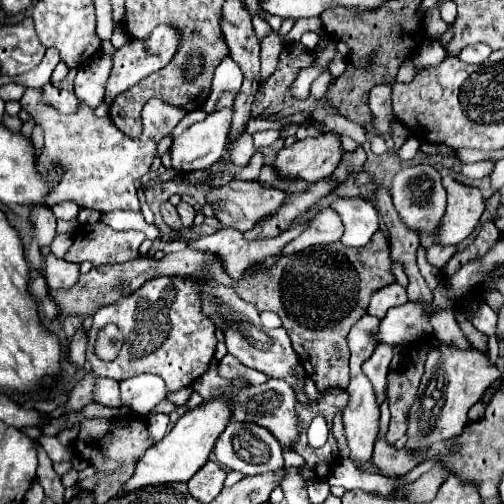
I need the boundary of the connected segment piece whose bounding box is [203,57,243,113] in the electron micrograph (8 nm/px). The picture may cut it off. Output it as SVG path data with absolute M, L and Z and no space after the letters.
M227 57L227 59L225 59L225 61L215 69L213 89L211 89L211 93L209 93L209 97L207 97L205 105L203 105L203 109L205 109L207 113L211 113L211 111L213 111L213 107L215 107L215 103L219 101L221 93L223 93L223 91L238 93L241 88L242 81L243 74L238 64L231 59L231 57Z

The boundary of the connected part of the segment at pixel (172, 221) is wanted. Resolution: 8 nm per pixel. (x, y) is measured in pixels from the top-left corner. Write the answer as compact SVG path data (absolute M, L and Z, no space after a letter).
M165 201L165 203L161 205L161 217L163 217L163 221L165 221L171 229L175 229L175 231L181 231L181 229L183 229L183 223L181 223L181 219L179 219L179 215L177 215L177 209L175 209L169 201Z

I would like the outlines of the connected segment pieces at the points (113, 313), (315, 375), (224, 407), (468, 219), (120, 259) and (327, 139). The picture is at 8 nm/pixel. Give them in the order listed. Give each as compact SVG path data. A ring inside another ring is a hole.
M163 275L145 281L131 295L101 307L93 315L93 327L89 329L87 359L91 361L93 373L117 381L141 373L155 373L167 383L167 389L171 393L191 385L197 377L201 377L209 369L217 345L215 325L201 309L201 283L205 283L201 277ZM105 323L115 323L125 335L123 349L113 361L101 361L93 351L97 331L105 327Z
M377 231L371 237L371 243L359 249L345 247L341 243L325 245L325 247L313 247L295 255L279 255L275 257L269 267L253 267L245 271L243 279L237 281L233 287L245 301L253 303L259 313L263 311L275 311L281 317L281 323L285 331L291 337L293 349L299 355L299 361L303 369L307 371L307 377L315 383L319 393L325 393L329 389L347 389L349 385L349 349L347 349L347 333L349 329L365 315L369 299L375 291L379 291L385 285L395 283L395 277L391 273L391 259L389 259L389 241L383 231Z
M219 397L219 401L209 401L195 409L189 409L183 417L179 417L171 433L167 433L159 443L155 443L145 451L143 459L135 467L133 477L123 483L117 497L129 495L149 485L167 485L177 481L187 483L197 473L197 469L201 469L201 465L209 459L209 453L213 451L217 437L229 425L229 413L231 413L231 407L227 397Z
M443 177L443 187L447 191L447 207L433 239L437 245L459 245L479 225L485 201L479 189L461 185L451 177Z
M103 221L83 225L71 249L65 253L65 261L83 263L89 261L93 267L103 263L125 263L137 257L137 247L143 243L141 231L115 231Z
M323 133L297 141L291 147L283 147L273 169L281 179L301 179L307 183L329 177L341 161L341 143L335 133Z

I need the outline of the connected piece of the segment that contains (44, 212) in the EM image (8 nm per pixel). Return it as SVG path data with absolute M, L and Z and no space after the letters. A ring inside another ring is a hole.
M39 205L37 209L31 209L33 213L33 229L35 229L35 241L39 243L39 247L49 247L53 237L55 237L55 217L53 213L45 207Z

